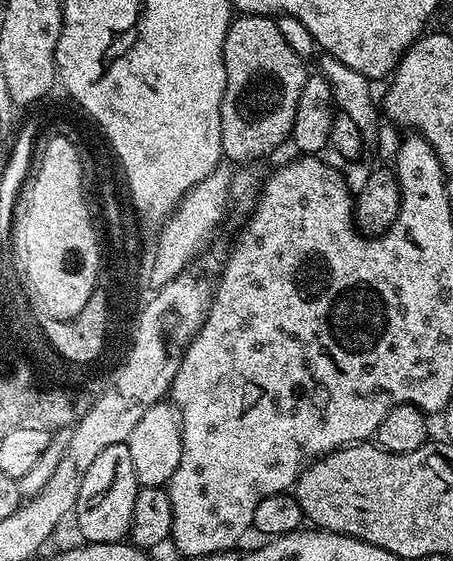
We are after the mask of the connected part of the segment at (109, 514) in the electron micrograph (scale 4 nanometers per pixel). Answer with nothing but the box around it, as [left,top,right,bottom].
[74,443,140,543]

